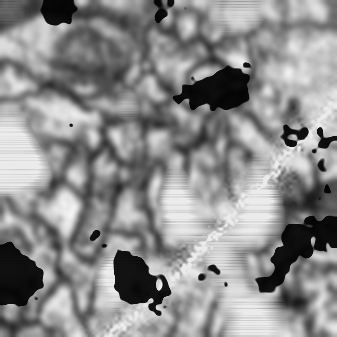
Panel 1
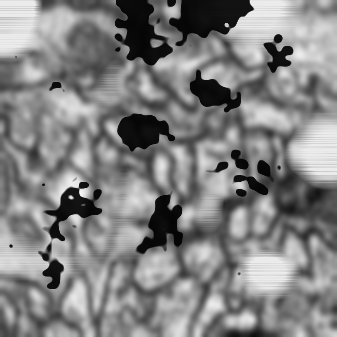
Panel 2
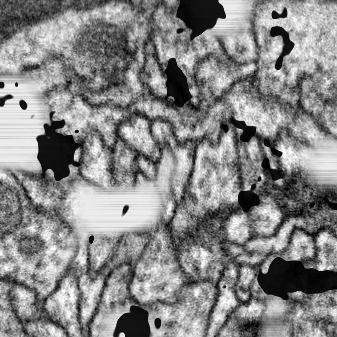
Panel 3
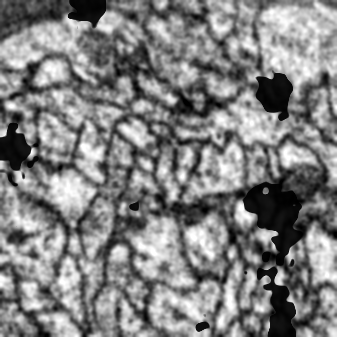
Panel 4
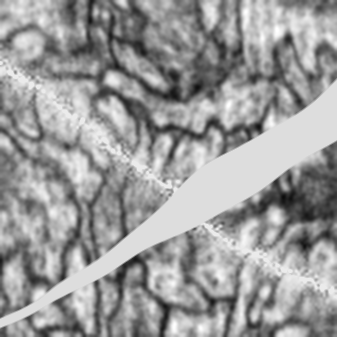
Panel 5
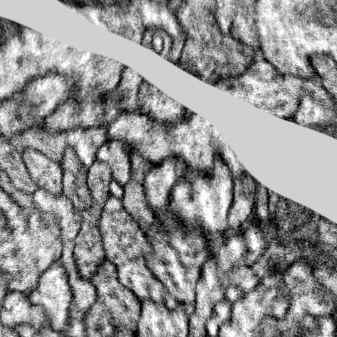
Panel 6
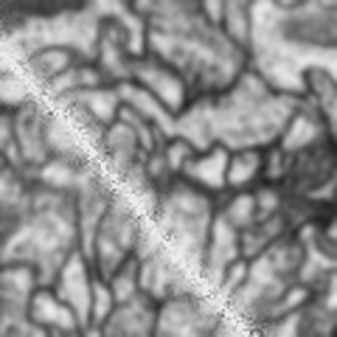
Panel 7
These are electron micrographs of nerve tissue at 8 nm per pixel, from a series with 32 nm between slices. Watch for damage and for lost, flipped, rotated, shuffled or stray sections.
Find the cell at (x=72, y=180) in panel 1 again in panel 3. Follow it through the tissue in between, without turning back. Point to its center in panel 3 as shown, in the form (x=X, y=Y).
(x=96, y=166)

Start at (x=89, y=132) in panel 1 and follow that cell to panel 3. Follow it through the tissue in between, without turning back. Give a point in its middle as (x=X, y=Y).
(x=68, y=113)

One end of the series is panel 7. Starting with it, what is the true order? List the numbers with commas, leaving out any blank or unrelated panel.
7, 6, 5, 4, 3, 2, 1

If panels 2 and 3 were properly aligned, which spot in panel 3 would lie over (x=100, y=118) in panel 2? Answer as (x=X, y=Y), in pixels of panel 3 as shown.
(x=113, y=124)

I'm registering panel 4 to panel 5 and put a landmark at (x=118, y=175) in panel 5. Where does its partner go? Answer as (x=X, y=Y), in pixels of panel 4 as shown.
(x=113, y=186)

